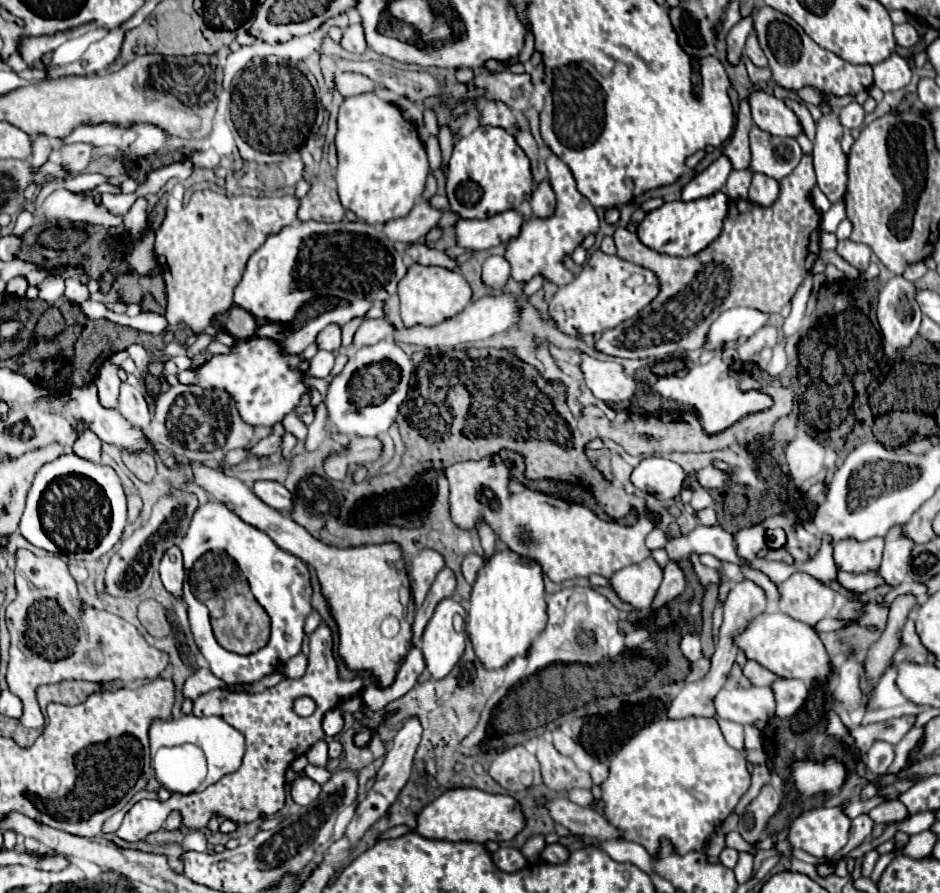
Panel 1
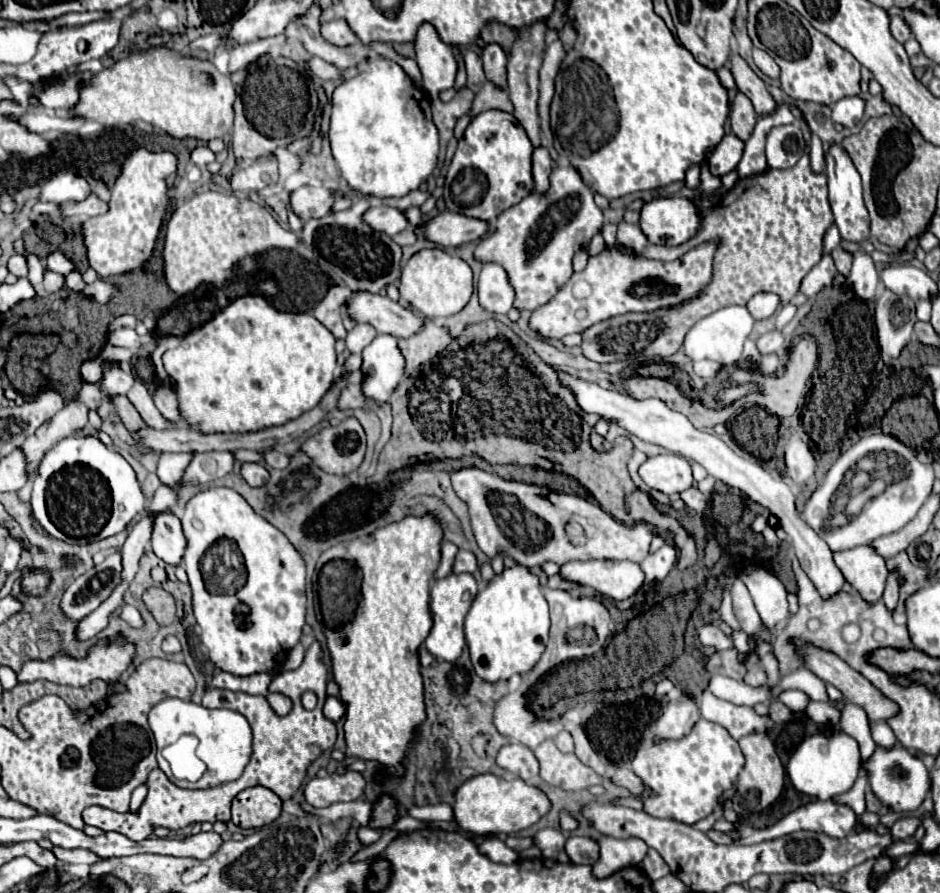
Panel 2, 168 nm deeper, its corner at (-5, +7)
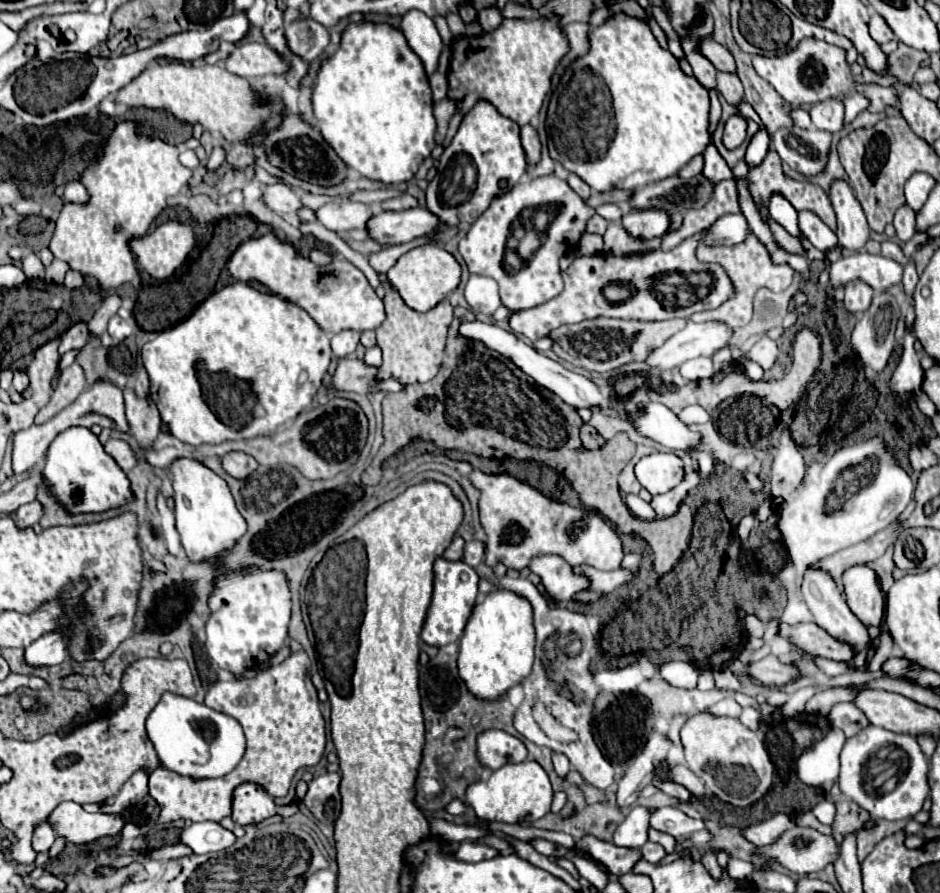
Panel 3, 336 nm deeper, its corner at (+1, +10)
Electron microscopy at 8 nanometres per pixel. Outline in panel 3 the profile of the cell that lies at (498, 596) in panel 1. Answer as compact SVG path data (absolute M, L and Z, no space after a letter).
M493 590L483 604L475 606L459 640L459 676L467 690L479 700L499 700L509 688L521 684L533 666L533 610L525 598L505 590Z

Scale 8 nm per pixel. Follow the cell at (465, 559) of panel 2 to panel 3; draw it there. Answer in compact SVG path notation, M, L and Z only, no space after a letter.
M471 540L471 542L467 542L465 544L465 562L469 564L469 566L479 566L479 562L483 560L483 556L485 556L485 544L483 542L479 542L479 540Z

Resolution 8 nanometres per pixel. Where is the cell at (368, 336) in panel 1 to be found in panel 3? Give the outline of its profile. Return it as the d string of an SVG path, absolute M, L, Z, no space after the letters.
M341 330L331 338L331 350L333 350L333 358L341 360L349 354L355 352L359 344L359 332L355 330Z

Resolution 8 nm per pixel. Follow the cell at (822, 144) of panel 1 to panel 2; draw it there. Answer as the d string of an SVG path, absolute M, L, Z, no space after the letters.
M833 143L827 151L825 151L825 175L827 175L827 183L829 183L829 203L835 215L835 225L841 231L841 237L847 241L865 241L869 237L869 215L867 209L863 205L863 197L861 197L861 177L851 161L851 157L847 155L847 151L839 145Z

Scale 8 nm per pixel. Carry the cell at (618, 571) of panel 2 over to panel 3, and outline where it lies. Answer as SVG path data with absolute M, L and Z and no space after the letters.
M553 554L531 558L527 568L541 578L549 600L555 604L566 606L573 594L587 588L587 580L583 576L573 574L571 566L563 562L563 558Z

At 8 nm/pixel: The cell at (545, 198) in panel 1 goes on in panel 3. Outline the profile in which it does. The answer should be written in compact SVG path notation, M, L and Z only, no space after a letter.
M521 126L521 142L523 142L523 148L525 148L525 154L527 154L527 160L529 164L535 164L539 162L539 154L541 154L541 144L539 144L539 136L537 136L537 130L533 126Z

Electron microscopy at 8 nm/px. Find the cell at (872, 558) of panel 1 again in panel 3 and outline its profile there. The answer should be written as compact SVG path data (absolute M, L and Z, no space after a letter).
M853 566L843 574L843 586L849 610L865 624L879 626L883 622L885 596L877 582L877 576L867 566Z

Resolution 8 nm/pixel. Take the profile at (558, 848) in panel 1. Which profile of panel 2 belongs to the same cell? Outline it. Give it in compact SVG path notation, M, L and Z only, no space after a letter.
M569 837L565 843L565 851L573 863L593 865L599 859L599 845L587 837Z

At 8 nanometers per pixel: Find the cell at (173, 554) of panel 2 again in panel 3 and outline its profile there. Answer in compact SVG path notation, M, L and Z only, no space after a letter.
M71 426L61 432L49 452L43 470L45 486L59 498L59 502L71 512L103 512L107 508L117 508L133 498L129 480L117 462L103 450L99 438L83 426Z

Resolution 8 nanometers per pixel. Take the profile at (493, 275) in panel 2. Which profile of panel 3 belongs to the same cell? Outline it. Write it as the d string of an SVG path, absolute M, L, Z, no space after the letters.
M473 274L465 286L465 300L475 314L493 316L493 312L501 306L499 286L493 278Z

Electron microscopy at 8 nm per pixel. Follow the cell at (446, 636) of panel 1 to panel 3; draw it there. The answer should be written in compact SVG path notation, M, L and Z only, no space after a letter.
M445 558L435 560L435 580L433 580L433 596L427 608L427 616L421 628L421 638L431 646L445 646L461 638L465 624L471 616L477 598L477 572L465 562L451 562Z

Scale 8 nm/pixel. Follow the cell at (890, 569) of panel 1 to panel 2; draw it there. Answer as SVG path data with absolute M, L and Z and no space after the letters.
M895 569L889 571L889 577L887 577L887 583L885 583L885 593L883 593L883 603L887 605L889 611L893 611L895 605L897 605L897 599L899 599L899 581L901 581L899 573Z

